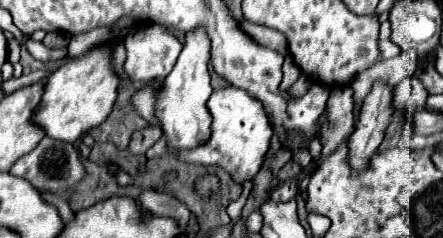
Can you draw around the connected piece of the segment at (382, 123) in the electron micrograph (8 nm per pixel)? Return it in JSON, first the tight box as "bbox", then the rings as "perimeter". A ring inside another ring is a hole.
{"bbox":[347,81,393,171],"perimeter":[[[383,81],[373,83],[371,91],[363,101],[357,129],[347,143],[349,165],[353,171],[367,169],[371,157],[375,155],[377,147],[383,141],[391,111],[393,111],[393,89]]]}

